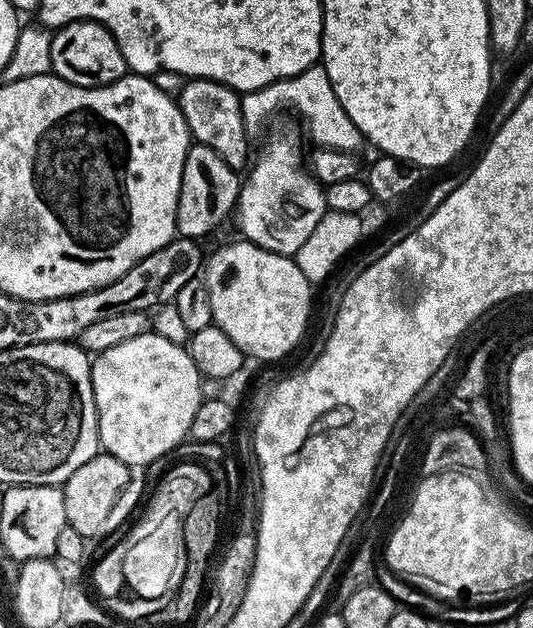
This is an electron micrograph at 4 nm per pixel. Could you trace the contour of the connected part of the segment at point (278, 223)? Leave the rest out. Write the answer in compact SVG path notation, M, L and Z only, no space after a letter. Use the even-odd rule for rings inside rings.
M283 124L272 130L259 157L256 160L254 157L246 173L247 180L245 176L239 185L239 200L235 203L233 213L233 220L239 223L238 235L242 239L273 254L292 258L309 239L309 234L313 234L317 222L321 222L321 218L329 211L324 185L312 178L305 167L304 137L300 129L296 128L291 124Z

